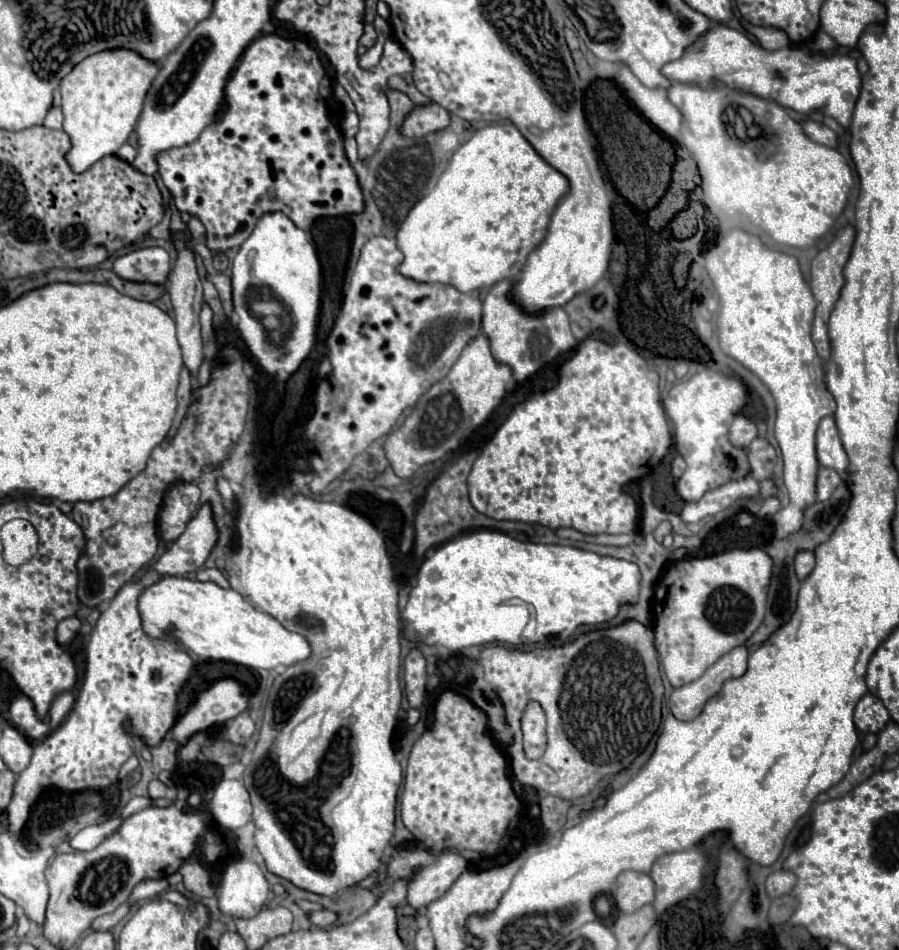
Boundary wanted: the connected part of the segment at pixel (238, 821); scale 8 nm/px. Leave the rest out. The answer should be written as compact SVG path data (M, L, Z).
M223 779L213 789L209 811L215 821L225 829L243 827L251 819L249 793L239 779Z

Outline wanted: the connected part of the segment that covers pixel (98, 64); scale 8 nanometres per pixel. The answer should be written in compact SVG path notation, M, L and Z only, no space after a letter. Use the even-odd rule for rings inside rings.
M101 51L83 59L59 85L63 131L71 139L67 163L71 171L83 173L99 159L115 155L127 141L139 119L143 99L157 75L157 65L135 51Z

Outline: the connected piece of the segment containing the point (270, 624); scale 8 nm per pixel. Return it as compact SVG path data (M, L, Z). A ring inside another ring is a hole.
M163 577L159 583L145 589L145 593L139 599L139 611L143 619L143 629L153 639L163 639L163 635L171 635L177 641L181 641L189 651L199 655L201 659L213 659L213 661L231 661L237 665L243 665L247 669L275 669L279 665L291 667L297 665L311 655L311 645L307 643L307 637L287 631L275 617L257 611L253 605L249 605L237 591L223 589L215 583L199 583L185 577Z

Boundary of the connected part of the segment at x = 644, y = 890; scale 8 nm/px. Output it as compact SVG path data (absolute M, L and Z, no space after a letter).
M625 871L619 875L615 885L615 903L619 911L633 913L643 905L653 903L655 899L655 883L647 873Z

